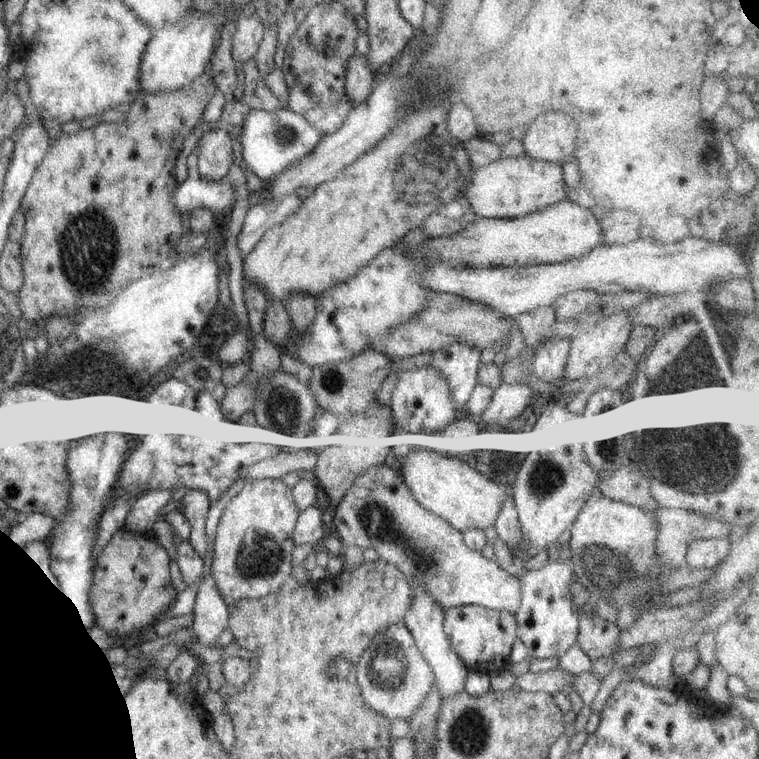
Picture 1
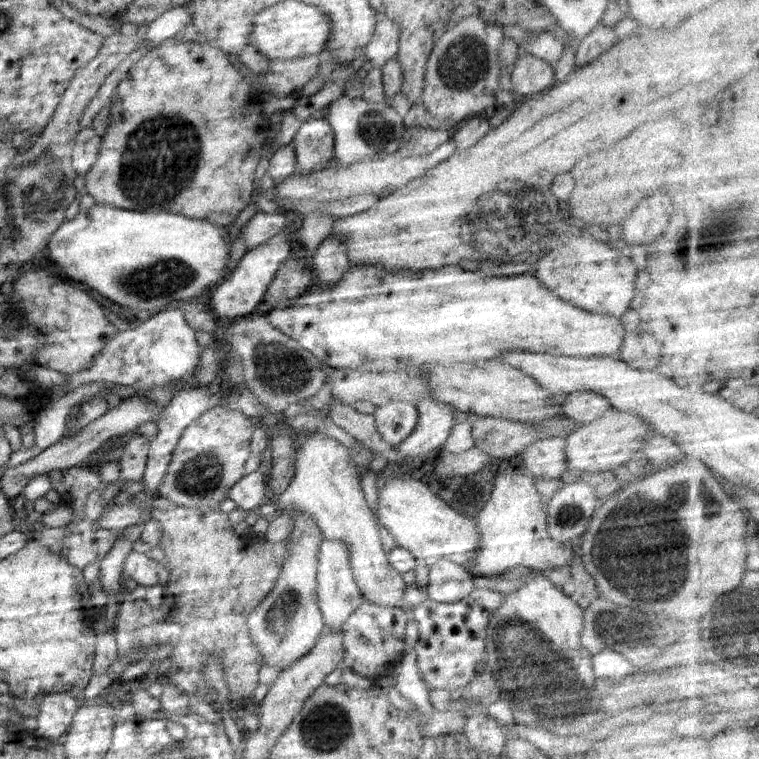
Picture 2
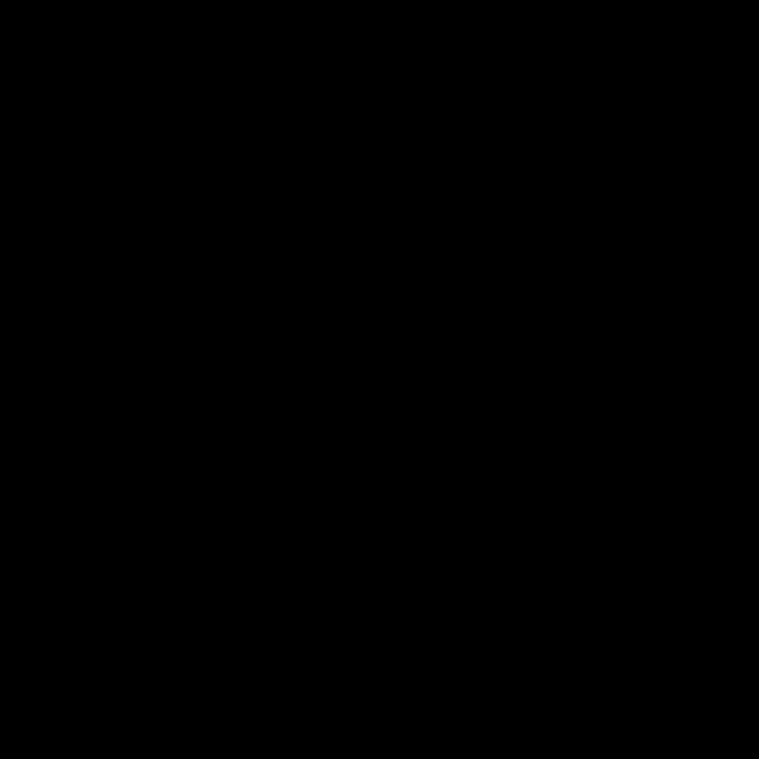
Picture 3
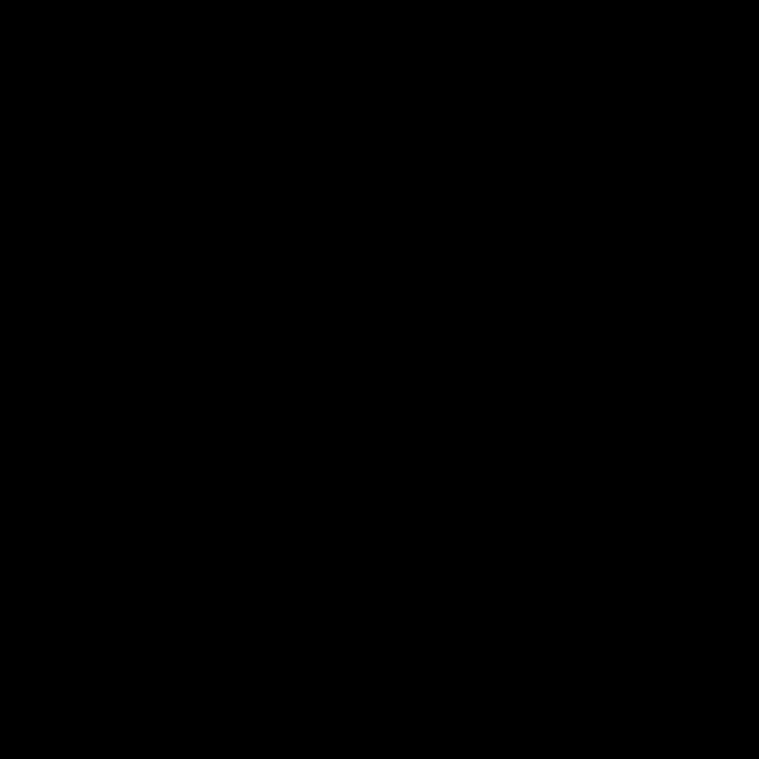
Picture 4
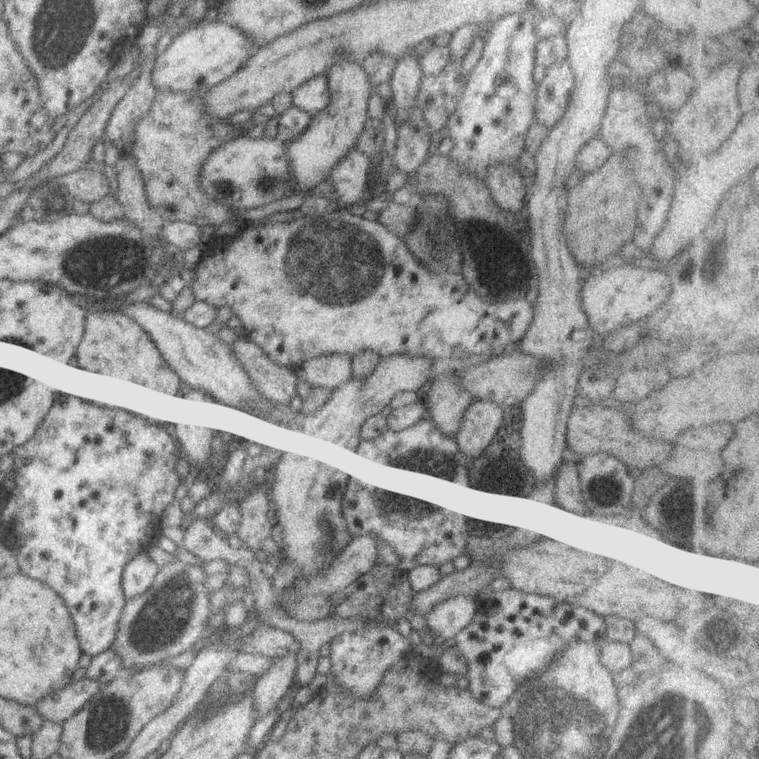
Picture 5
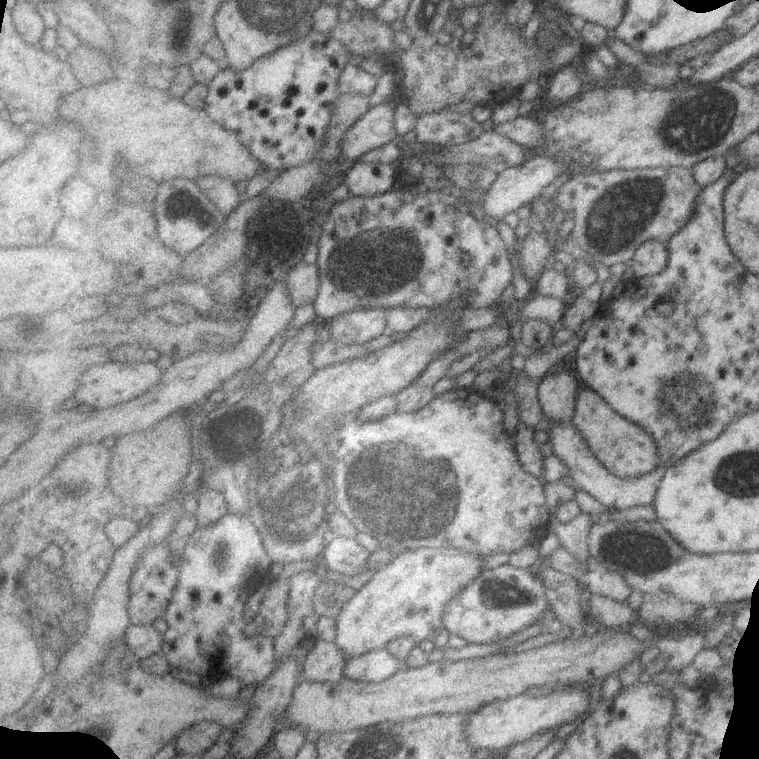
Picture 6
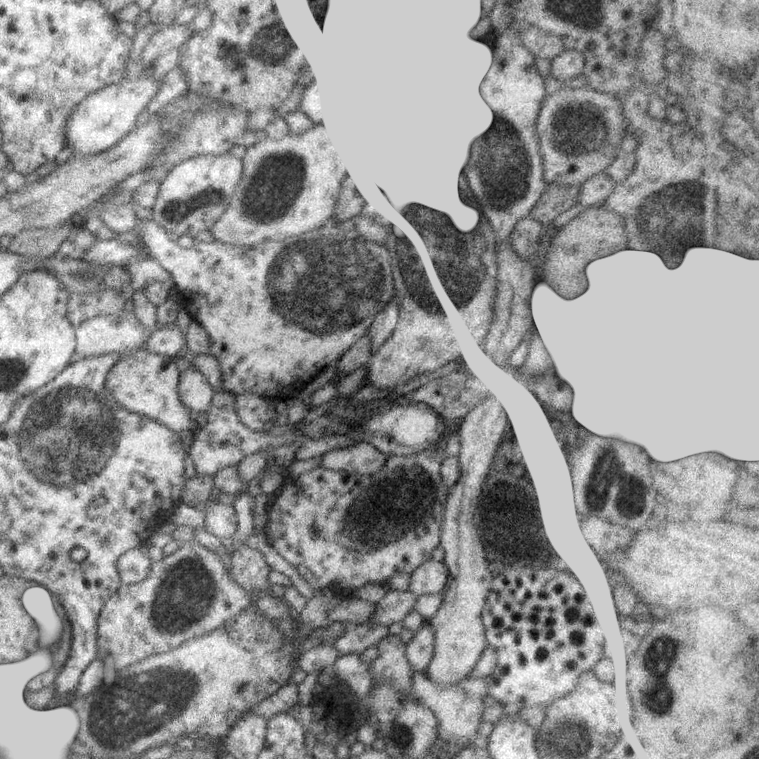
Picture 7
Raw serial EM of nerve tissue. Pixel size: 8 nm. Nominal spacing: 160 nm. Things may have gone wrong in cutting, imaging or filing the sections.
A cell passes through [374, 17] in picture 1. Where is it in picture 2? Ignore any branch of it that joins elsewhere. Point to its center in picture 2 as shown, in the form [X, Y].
[530, 76]

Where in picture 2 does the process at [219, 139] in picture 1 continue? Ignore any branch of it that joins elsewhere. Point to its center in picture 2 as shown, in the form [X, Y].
[314, 147]

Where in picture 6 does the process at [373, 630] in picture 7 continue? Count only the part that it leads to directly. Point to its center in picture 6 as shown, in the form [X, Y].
[444, 127]

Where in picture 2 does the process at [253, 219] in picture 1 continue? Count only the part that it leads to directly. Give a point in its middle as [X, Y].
[261, 227]

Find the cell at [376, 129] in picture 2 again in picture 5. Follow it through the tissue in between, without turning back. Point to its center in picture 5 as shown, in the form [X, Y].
[313, 96]

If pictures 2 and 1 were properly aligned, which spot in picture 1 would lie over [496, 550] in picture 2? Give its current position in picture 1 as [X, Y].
[555, 497]

